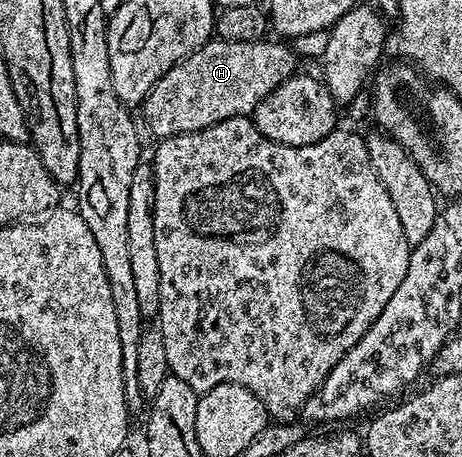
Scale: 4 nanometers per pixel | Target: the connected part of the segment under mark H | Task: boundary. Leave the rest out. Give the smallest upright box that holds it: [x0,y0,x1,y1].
[143,39,297,138]

